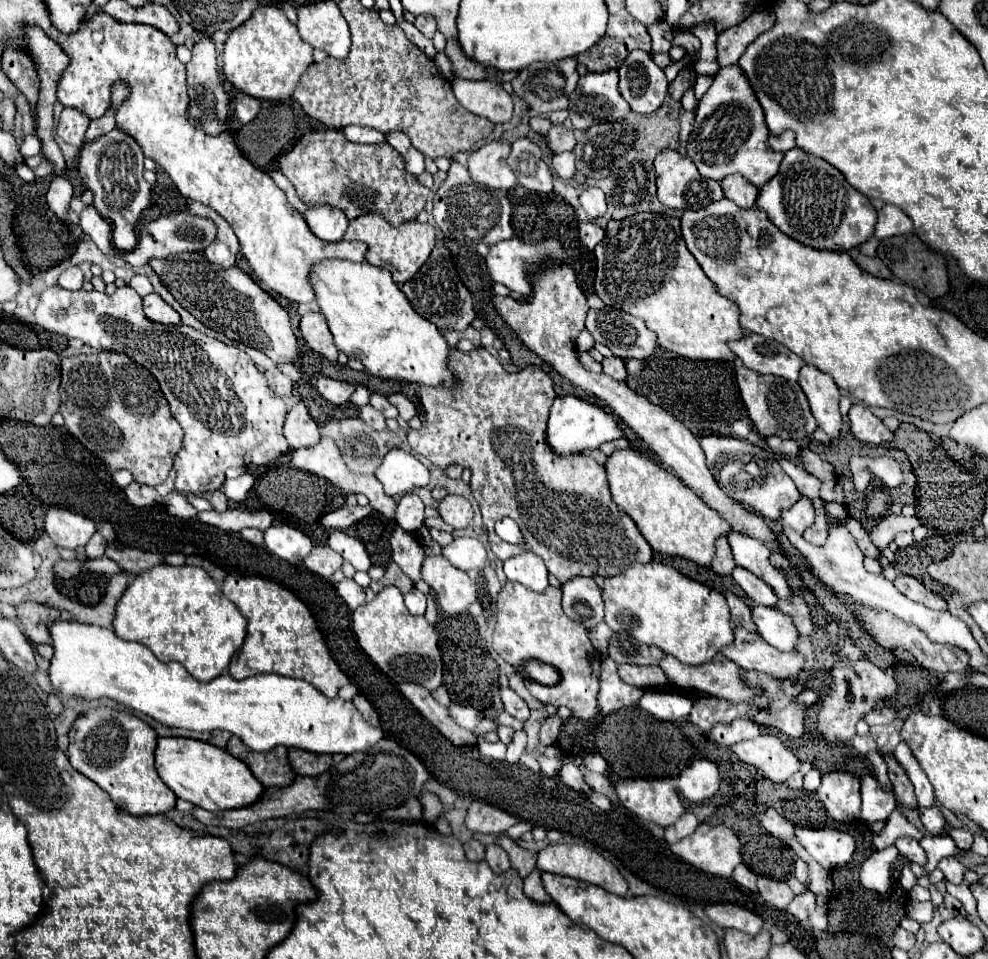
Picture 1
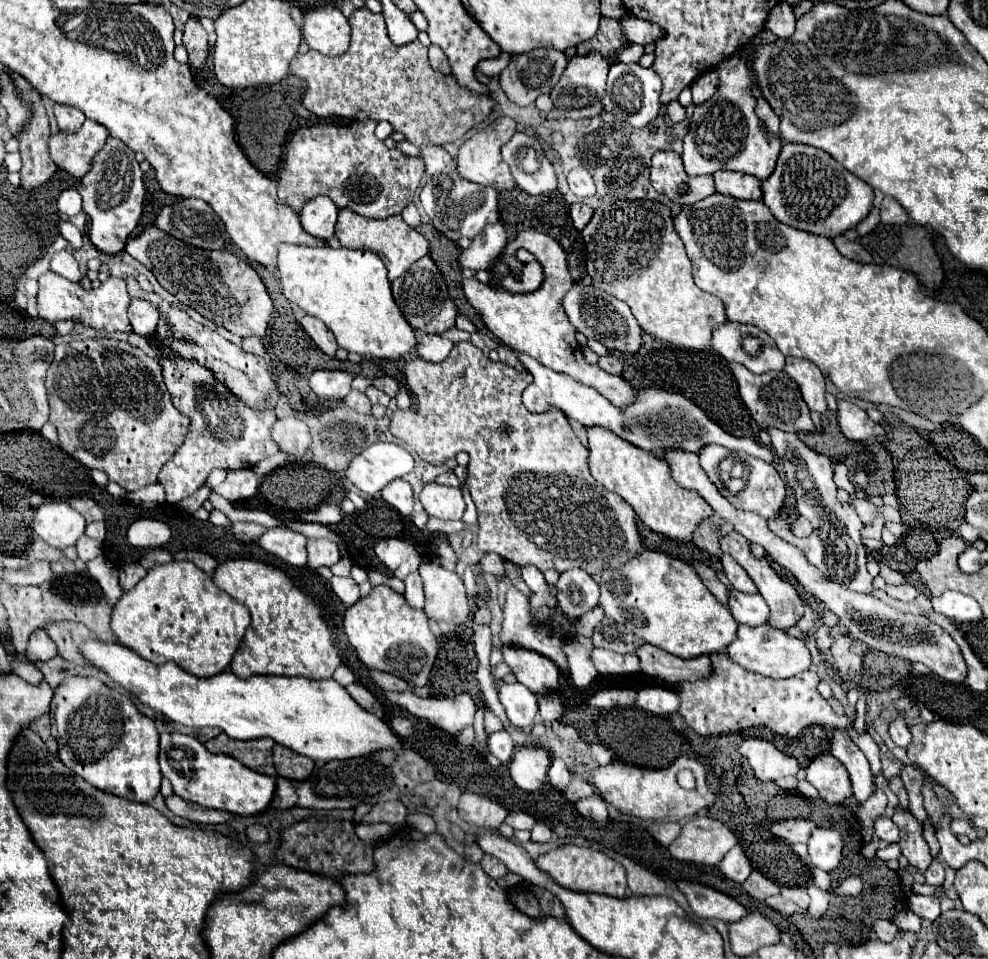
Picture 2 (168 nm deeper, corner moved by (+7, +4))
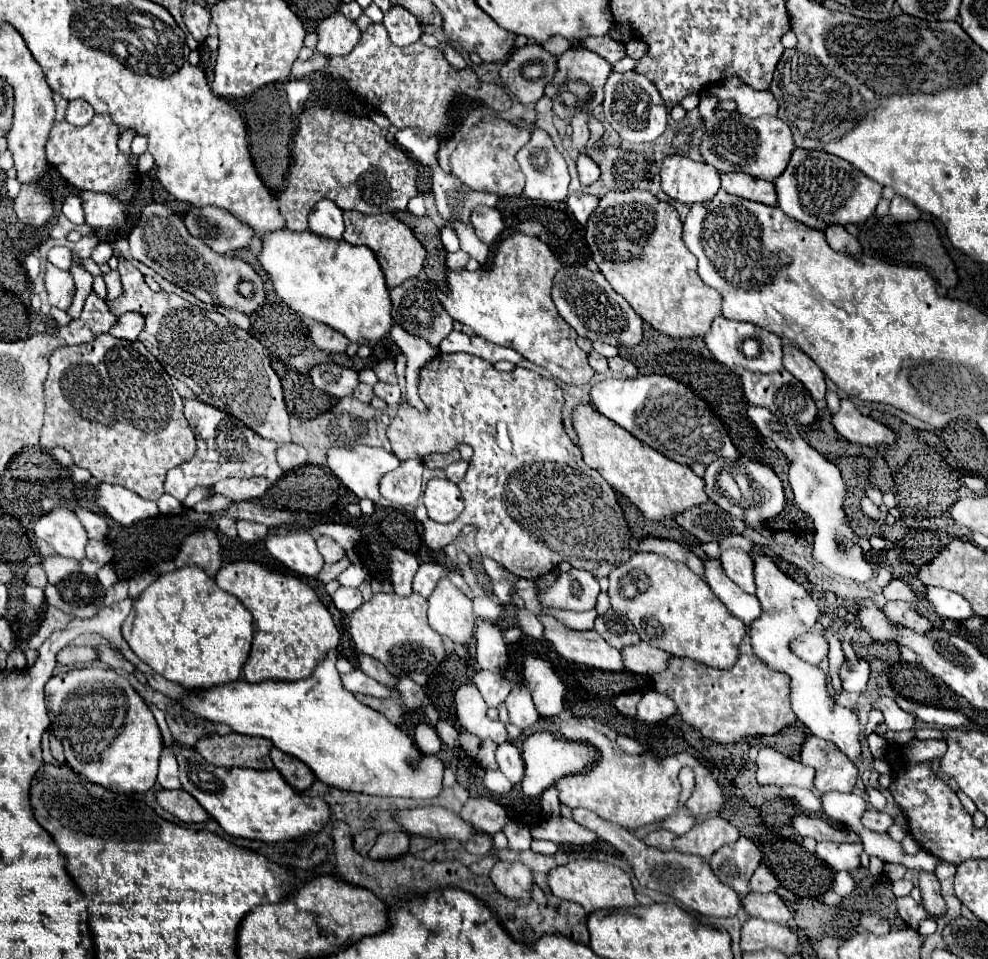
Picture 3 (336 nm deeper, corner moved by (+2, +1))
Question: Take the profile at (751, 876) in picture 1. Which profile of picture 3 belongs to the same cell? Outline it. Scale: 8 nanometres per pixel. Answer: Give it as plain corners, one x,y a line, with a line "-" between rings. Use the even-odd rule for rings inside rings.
739,837
733,845
721,847
711,857
709,865
721,883
729,885
739,895
745,895
753,871
761,865
761,853
753,841

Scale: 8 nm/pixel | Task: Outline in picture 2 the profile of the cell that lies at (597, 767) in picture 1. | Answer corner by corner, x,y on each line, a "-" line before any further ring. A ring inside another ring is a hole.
594,744
592,746
592,758
598,766
606,766
612,760
612,756
614,756
614,752
608,746
604,746
604,744

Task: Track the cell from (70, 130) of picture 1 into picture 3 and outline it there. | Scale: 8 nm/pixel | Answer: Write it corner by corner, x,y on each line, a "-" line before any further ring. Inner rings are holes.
77,99
77,101
69,101
65,119
67,119
67,123
71,123
75,127
83,127
83,125
87,125
93,119
93,115
95,115
93,107
87,101

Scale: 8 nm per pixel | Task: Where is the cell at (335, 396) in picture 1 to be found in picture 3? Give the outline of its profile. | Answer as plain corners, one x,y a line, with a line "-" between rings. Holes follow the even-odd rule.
335,363
315,365
311,369
311,379
313,379
313,385
317,389
321,389
337,399
353,395
355,387
359,385
357,373
353,369
345,369
345,367
339,367

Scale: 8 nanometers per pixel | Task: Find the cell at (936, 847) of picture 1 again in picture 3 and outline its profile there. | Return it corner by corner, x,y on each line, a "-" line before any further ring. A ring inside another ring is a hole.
817,843
816,855
835,871
851,871
859,867
859,857
863,853
862,843

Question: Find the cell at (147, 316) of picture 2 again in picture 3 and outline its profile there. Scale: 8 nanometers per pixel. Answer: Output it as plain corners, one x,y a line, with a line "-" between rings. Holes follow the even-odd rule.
135,311
123,313
117,323
109,329
111,335
115,335
117,339
125,339
125,341
137,341
139,331
143,331
143,315
137,315

